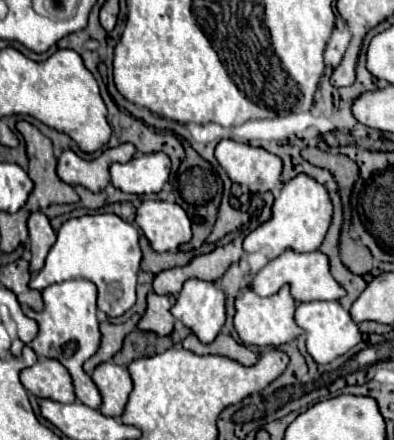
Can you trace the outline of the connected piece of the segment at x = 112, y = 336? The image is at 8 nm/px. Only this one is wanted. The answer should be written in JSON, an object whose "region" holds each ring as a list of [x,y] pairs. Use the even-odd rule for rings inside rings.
{"region":[[[132,315],[126,323],[100,323],[100,333],[102,333],[102,343],[100,343],[100,349],[84,363],[84,371],[90,375],[94,371],[96,365],[104,363],[104,361],[110,361],[120,349],[122,349],[122,343],[124,343],[124,337],[136,329],[136,323],[138,323],[140,315]]]}

